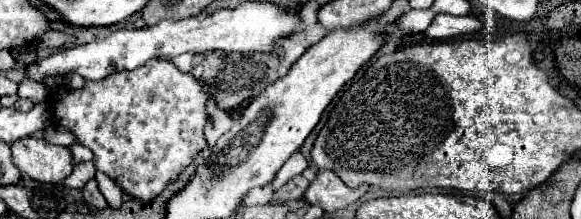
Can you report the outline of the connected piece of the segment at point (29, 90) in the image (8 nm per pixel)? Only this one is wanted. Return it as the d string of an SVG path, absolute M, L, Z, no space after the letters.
M24 79L24 81L21 81L19 85L18 94L21 99L32 99L34 103L40 103L40 101L44 101L44 95L46 95L46 85Z

